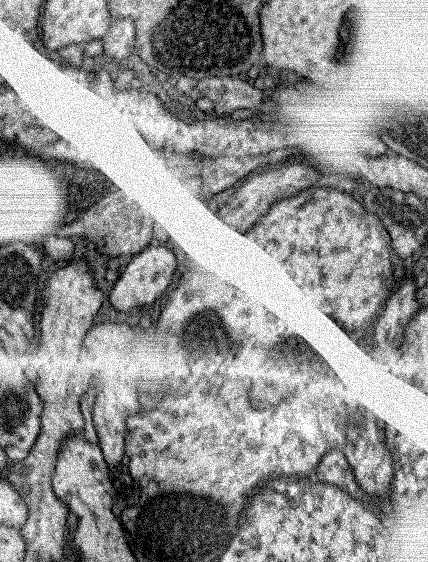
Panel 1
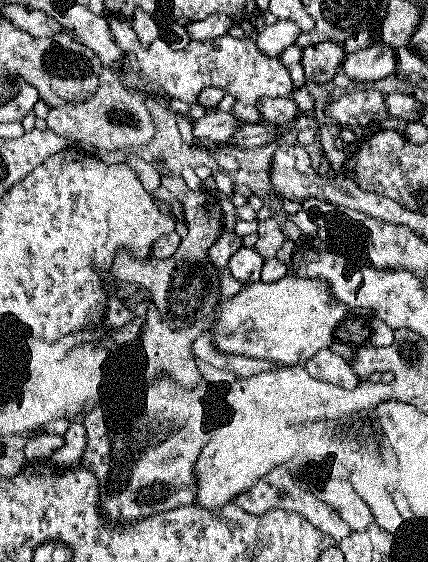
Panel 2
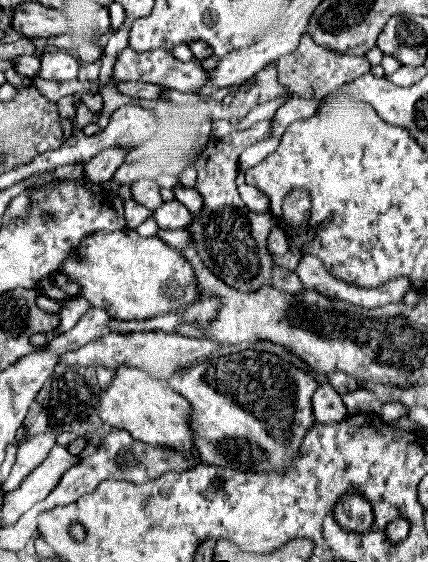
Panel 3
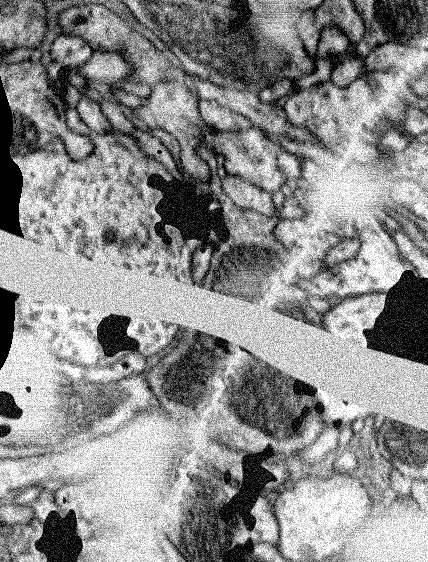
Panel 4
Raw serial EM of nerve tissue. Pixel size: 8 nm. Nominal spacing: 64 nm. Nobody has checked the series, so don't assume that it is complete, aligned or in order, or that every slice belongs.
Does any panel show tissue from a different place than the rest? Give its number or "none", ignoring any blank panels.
1

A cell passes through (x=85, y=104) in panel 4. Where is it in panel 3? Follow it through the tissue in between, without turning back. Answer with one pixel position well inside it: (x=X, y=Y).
(x=406, y=77)

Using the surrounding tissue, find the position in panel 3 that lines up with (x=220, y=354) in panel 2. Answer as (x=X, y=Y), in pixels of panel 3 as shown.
(x=204, y=308)

